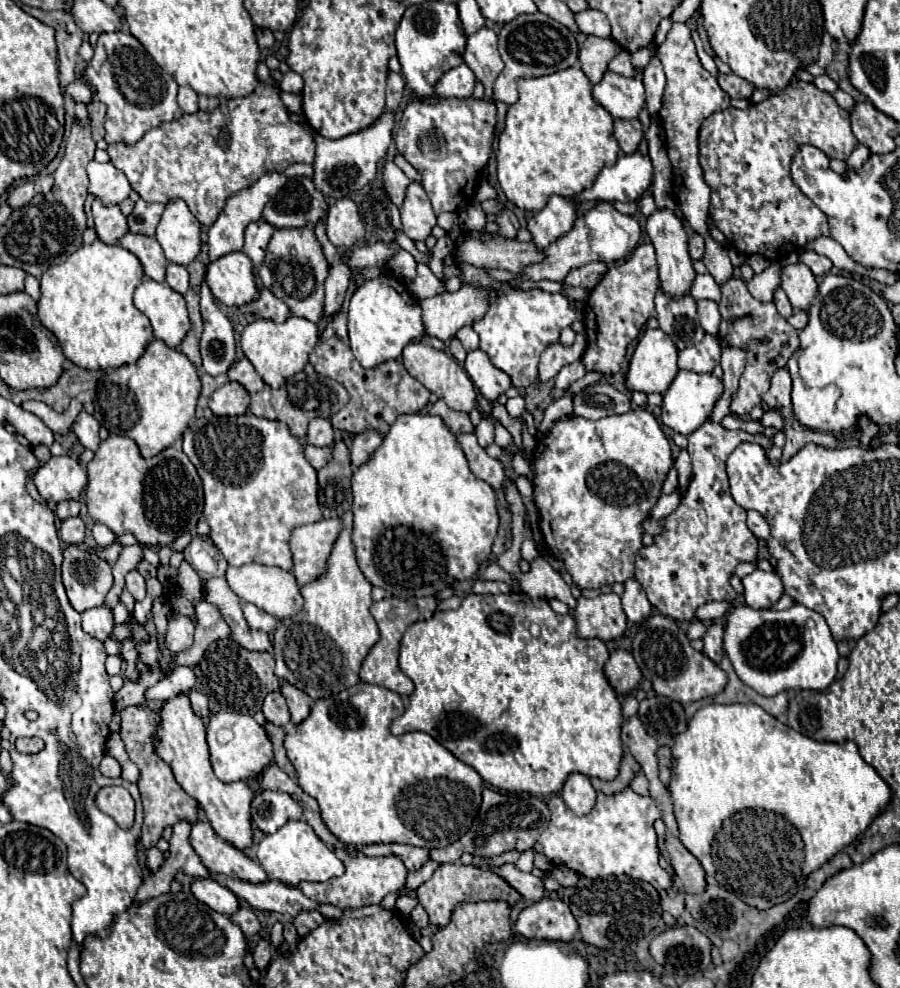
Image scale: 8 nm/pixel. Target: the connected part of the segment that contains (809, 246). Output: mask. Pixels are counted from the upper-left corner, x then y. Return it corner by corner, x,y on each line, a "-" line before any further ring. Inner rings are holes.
818,237
814,241
808,241
804,247
798,249
798,253
802,253
802,251
816,251
820,255
826,255
834,263
834,267
838,267
838,269
844,269
844,271
850,271
850,273
868,275
868,269
864,269
862,265
854,263
846,255
846,251
834,239
830,239
830,237

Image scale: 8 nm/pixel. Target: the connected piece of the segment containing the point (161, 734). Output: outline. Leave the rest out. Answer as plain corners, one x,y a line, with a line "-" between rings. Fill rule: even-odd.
178,693
176,697
168,699
160,709
160,723
152,733
152,743
158,757
170,765
176,781
180,787
198,801
198,805
206,811
210,825
214,831
228,839
234,847
248,851
252,847
252,821
250,821
250,801
254,793
246,783
224,783
216,779
210,759
208,759
208,745
206,745
206,729
200,717
194,715
190,707
190,699
186,693

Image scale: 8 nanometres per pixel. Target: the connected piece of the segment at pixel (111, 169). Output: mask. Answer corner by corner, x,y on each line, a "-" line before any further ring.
90,161
88,177
90,177
88,191
92,195
96,195
104,205
120,203
130,195
132,187
130,187
126,175
120,169
116,169
110,161
108,163

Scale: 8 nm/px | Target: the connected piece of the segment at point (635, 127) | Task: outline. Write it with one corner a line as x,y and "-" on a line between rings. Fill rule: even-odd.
614,119
614,137
624,153
636,151
642,141
642,125
638,119

